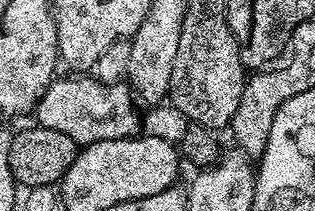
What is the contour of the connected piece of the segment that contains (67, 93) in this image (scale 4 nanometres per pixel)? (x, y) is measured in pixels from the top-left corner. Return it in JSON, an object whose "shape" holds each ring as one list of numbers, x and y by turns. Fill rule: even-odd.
{"shape":[[72,76,76,78,57,77,46,88,46,92,40,97,40,103,34,111,35,121,44,129,53,129,56,132,65,133,81,147,88,146,98,140,118,140,119,138,131,138,141,129,140,114,136,111,137,99,134,97,132,87,119,82,99,82,91,76]]}

